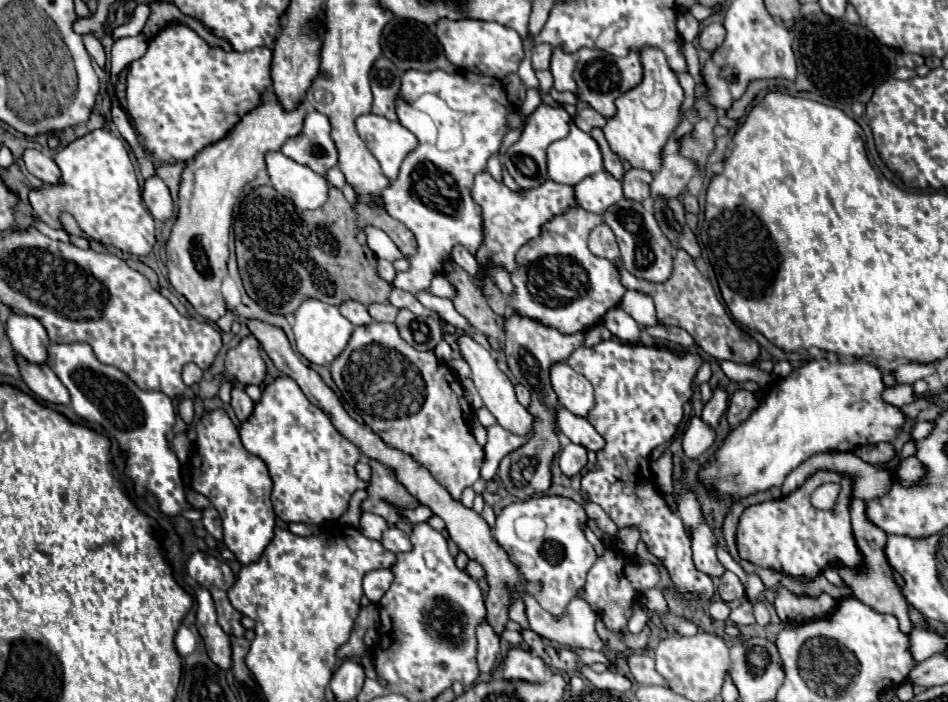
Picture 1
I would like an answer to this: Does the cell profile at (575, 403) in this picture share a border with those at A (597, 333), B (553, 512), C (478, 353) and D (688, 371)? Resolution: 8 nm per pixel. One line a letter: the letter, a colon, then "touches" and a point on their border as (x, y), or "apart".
A: apart
B: apart
C: apart
D: touches (589, 382)

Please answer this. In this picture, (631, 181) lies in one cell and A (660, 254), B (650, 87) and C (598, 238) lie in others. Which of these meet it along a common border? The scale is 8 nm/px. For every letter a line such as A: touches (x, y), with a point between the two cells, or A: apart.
A: touches (635, 200)
B: touches (643, 168)
C: apart

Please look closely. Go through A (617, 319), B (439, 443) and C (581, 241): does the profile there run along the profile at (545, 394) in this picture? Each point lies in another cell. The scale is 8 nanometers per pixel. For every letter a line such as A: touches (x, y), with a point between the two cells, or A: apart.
A: apart
B: apart
C: touches (545, 325)

